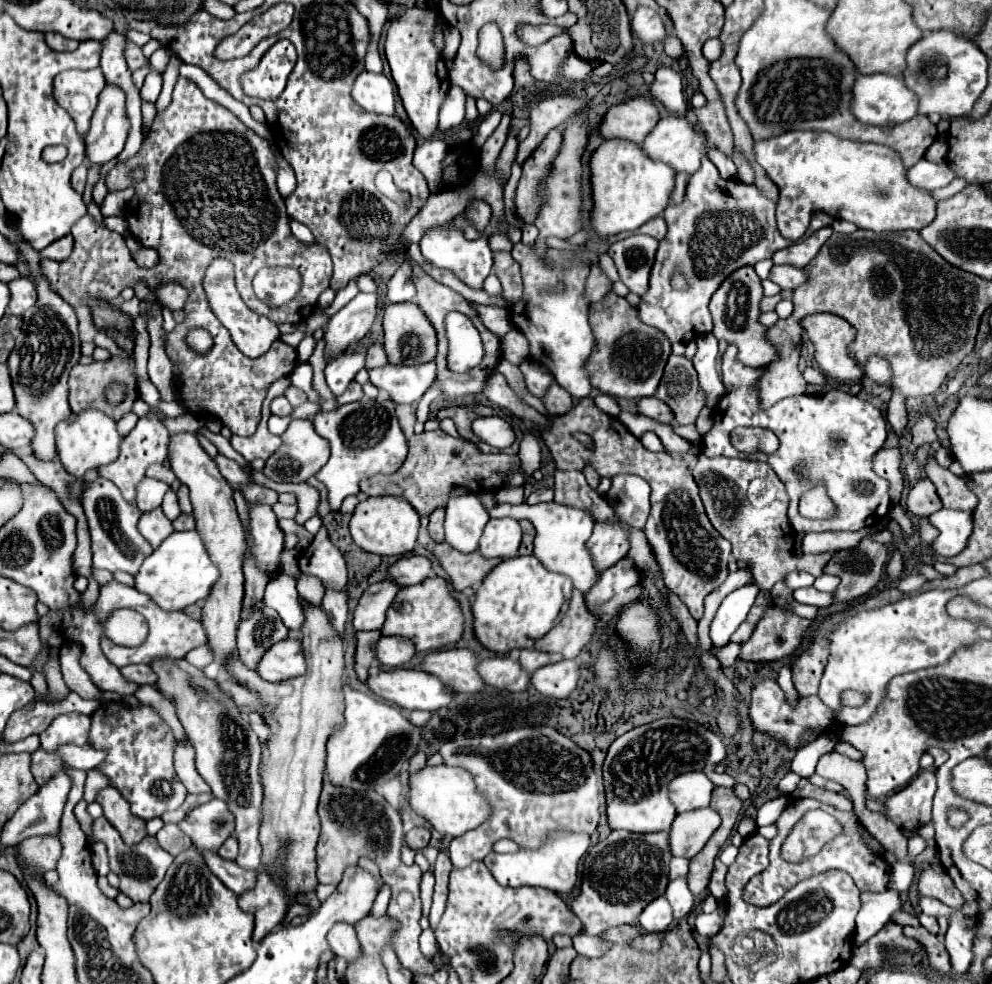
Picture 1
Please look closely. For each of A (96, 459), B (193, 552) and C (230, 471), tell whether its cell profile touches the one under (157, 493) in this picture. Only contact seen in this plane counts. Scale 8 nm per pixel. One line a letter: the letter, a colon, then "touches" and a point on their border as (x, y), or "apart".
A: apart
B: apart
C: apart

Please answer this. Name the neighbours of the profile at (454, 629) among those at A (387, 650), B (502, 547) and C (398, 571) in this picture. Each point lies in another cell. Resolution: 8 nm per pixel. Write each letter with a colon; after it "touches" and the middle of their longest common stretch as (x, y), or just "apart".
A: touches (402, 637)
B: apart
C: touches (417, 583)

